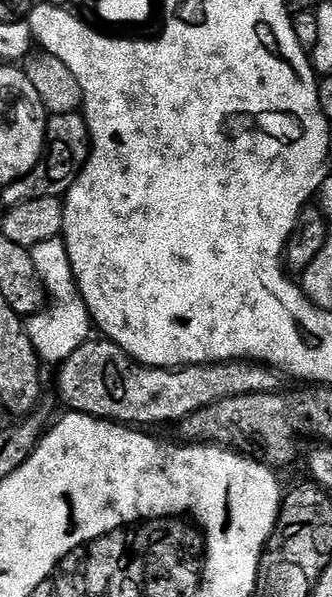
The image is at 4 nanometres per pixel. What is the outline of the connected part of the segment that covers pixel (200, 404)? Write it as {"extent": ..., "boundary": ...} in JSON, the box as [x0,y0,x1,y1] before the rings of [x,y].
{"extent":[57,337,283,425],"boundary":[[[104,337],[90,338],[65,363],[60,364],[57,375],[57,391],[70,412],[90,415],[96,419],[116,421],[122,425],[145,425],[141,423],[173,423],[191,417],[207,405],[215,405],[220,399],[239,397],[251,393],[277,393],[282,390],[283,376],[280,371],[266,367],[264,363],[238,361],[236,363],[205,363],[201,367],[144,367],[132,359],[119,345],[110,343]]]}

